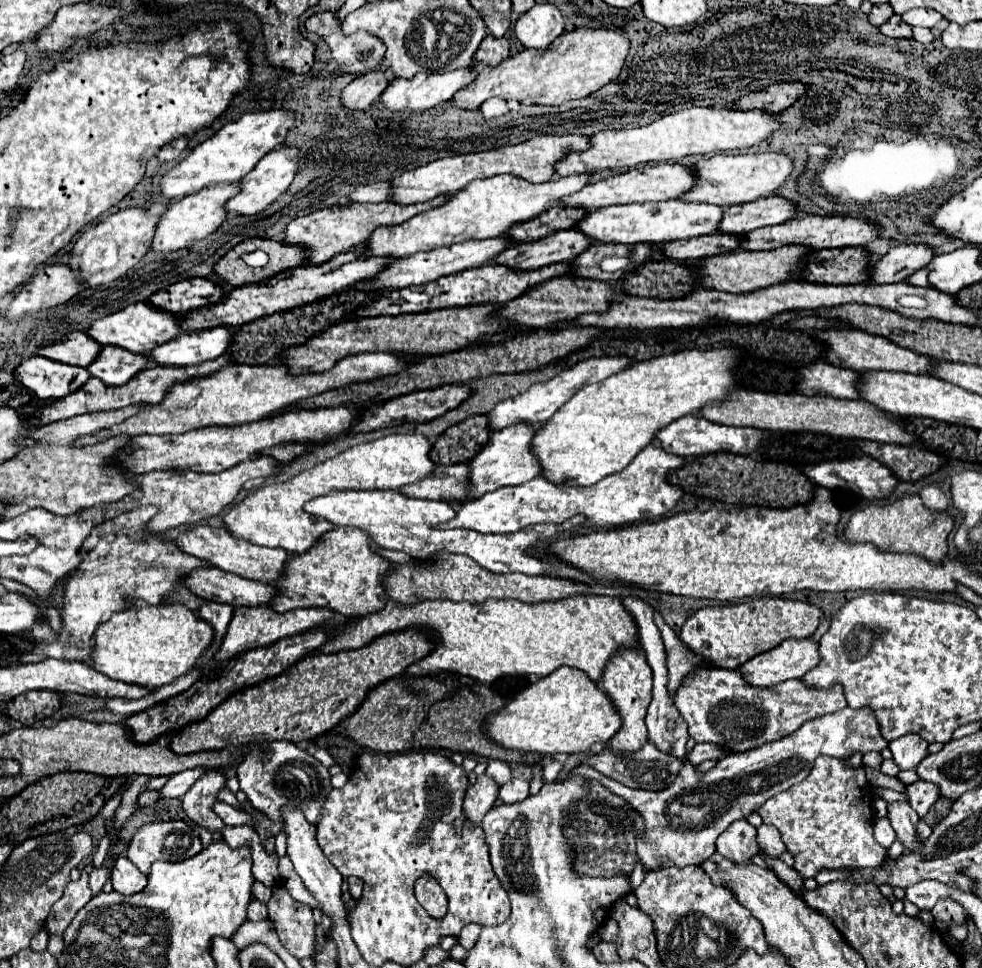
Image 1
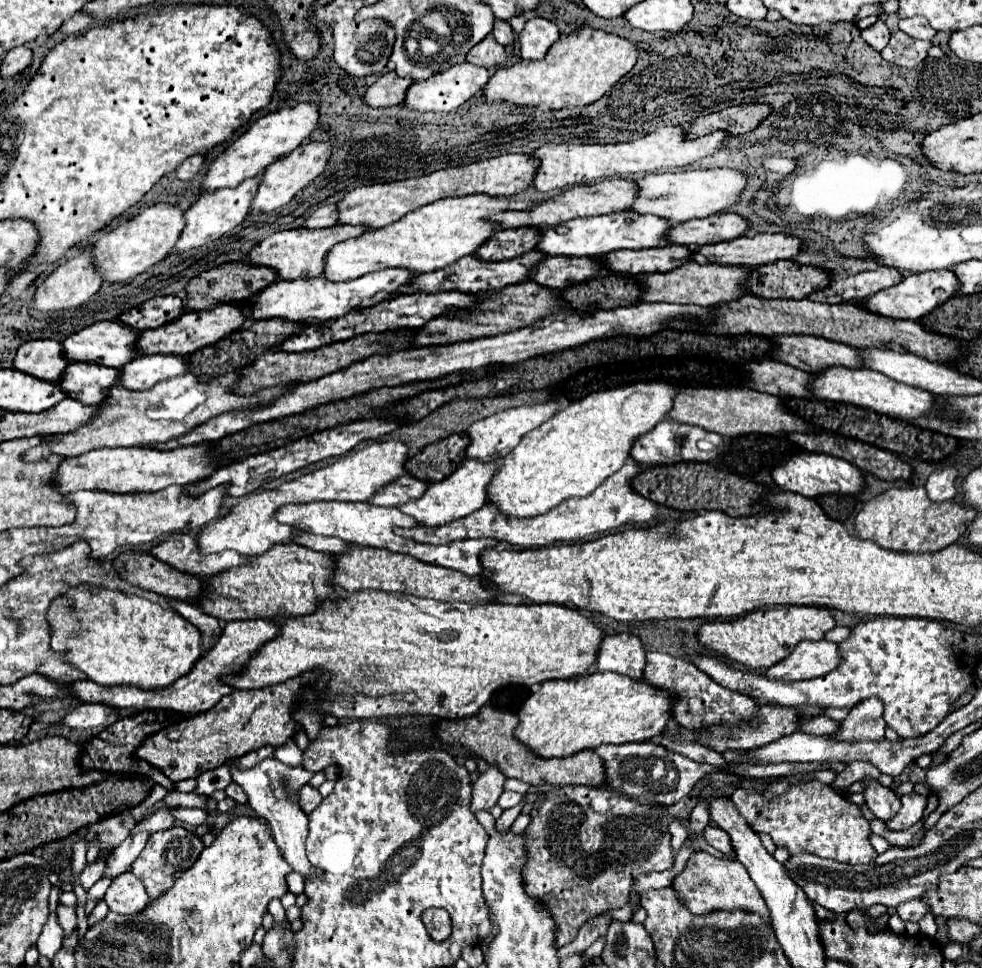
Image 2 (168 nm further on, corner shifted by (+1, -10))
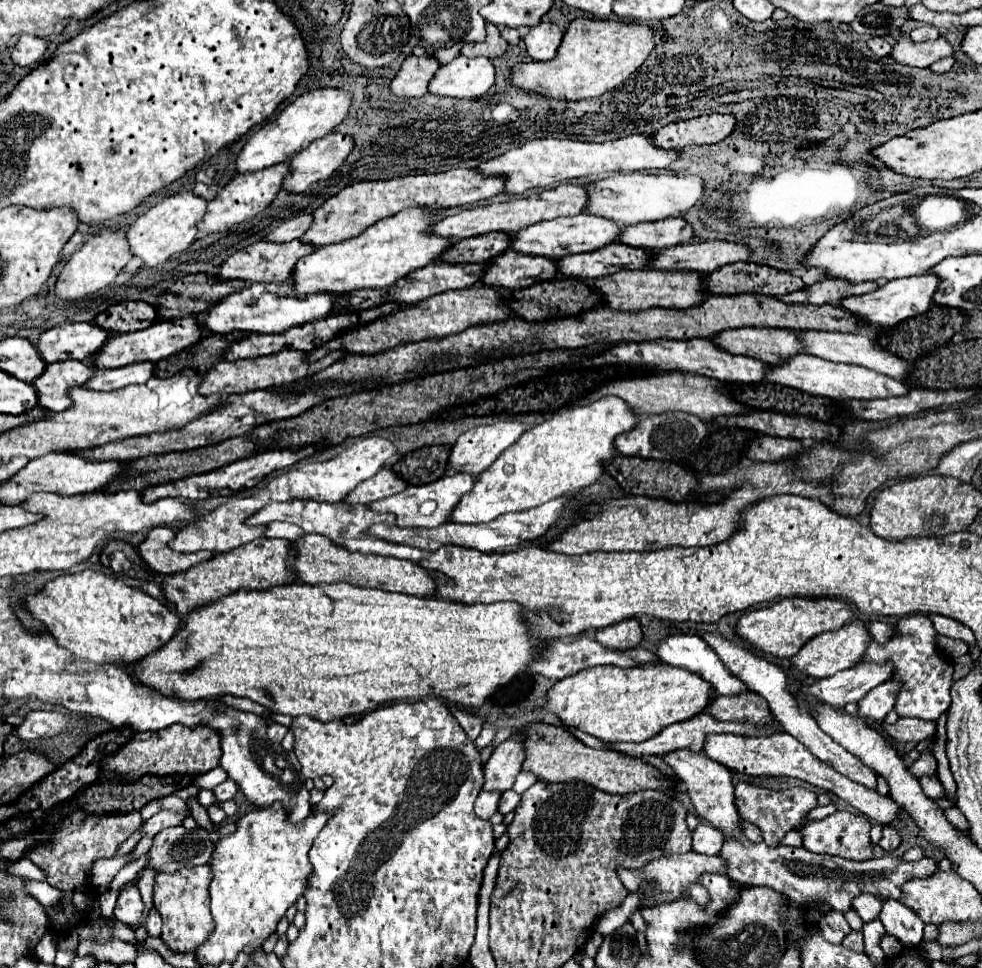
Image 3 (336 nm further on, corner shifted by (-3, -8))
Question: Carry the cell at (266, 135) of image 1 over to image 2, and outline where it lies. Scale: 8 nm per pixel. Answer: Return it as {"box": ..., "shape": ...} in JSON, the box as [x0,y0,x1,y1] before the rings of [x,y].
{"box":[202,102,320,190],"shape":[[[302,102],[292,108],[282,108],[278,112],[270,112],[258,118],[248,132],[244,132],[234,144],[230,144],[216,160],[212,160],[208,174],[204,176],[202,190],[218,190],[218,188],[234,188],[246,178],[260,176],[266,166],[276,162],[278,158],[290,154],[296,146],[300,146],[318,126],[320,104],[318,102]]]}

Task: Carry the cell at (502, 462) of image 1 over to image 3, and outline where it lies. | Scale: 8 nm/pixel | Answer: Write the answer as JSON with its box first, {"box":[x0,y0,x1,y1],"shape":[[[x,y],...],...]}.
{"box":[370,472,476,528],"shape":[[[450,472],[444,478],[424,484],[424,486],[408,486],[404,492],[382,498],[380,502],[372,502],[370,508],[376,512],[392,512],[396,514],[396,526],[410,526],[410,528],[436,528],[446,524],[452,510],[458,506],[460,498],[474,488],[476,478],[466,472]]]}

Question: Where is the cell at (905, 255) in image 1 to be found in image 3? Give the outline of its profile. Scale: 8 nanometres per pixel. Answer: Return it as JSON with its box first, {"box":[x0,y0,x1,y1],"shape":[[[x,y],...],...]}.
{"box":[780,278,878,304],"shape":[[[828,278],[824,282],[806,286],[800,292],[792,292],[786,296],[780,296],[784,302],[796,302],[796,304],[838,304],[840,300],[854,296],[854,294],[868,294],[878,288],[876,282],[848,282],[842,278]]]}

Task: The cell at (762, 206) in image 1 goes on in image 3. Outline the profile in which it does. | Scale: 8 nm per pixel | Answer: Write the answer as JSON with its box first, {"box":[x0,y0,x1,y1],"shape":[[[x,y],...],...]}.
{"box":[620,218,694,250],"shape":[[[668,218],[626,226],[620,242],[644,250],[664,250],[670,246],[692,242],[692,238],[694,228],[684,218]]]}

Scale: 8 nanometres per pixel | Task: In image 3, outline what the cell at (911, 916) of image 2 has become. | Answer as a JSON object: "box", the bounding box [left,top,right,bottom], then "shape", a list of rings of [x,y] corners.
{"box":[880,900,924,946],"shape":[[[888,900],[882,906],[880,920],[888,934],[896,936],[904,946],[918,946],[922,942],[924,922],[920,922],[918,914],[902,902]]]}

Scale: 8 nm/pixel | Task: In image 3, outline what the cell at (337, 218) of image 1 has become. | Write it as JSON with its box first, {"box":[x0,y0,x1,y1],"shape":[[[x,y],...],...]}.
{"box":[218,240,318,282],"shape":[[[260,240],[256,244],[246,246],[244,250],[232,254],[224,264],[222,270],[218,272],[218,278],[222,280],[246,280],[246,282],[288,282],[288,278],[292,278],[296,262],[308,254],[312,254],[318,246],[310,244],[310,242],[302,242],[302,240],[290,240],[290,242],[268,242],[268,240]]]}

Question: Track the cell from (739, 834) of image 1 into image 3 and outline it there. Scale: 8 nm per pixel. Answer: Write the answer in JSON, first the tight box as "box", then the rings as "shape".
{"box":[692,824,724,856],"shape":[[[708,824],[696,826],[692,850],[712,856],[712,854],[720,854],[722,846],[724,846],[724,834],[720,834],[720,830],[716,830],[714,826],[708,826]]]}

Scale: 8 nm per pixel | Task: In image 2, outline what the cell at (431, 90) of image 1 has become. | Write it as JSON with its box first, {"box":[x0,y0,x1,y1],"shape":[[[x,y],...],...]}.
{"box":[404,62,488,112],"shape":[[[460,62],[446,72],[440,72],[436,76],[430,76],[428,80],[414,82],[406,94],[404,104],[410,108],[416,108],[420,112],[452,112],[458,106],[462,106],[466,100],[470,100],[478,90],[482,90],[488,82],[488,70],[484,66],[474,66],[468,62]]]}

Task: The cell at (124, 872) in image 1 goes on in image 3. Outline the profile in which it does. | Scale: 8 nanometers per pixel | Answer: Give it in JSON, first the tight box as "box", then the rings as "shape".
{"box":[114,882,144,924],"shape":[[[128,882],[120,894],[118,894],[118,902],[116,902],[116,910],[114,910],[114,918],[124,922],[124,924],[138,924],[140,918],[144,914],[144,902],[140,896],[140,890],[136,884]]]}

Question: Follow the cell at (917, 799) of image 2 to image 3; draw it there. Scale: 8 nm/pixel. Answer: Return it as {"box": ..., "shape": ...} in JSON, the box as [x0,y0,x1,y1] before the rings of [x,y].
{"box":[880,826,902,852],"shape":[[[884,826],[884,836],[880,840],[880,846],[886,850],[886,852],[894,852],[902,842],[902,832],[898,828],[892,828],[892,826]]]}

